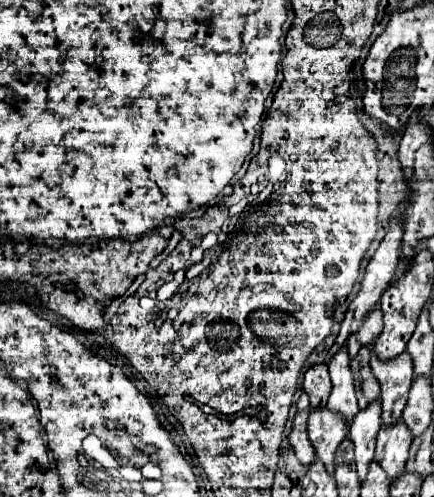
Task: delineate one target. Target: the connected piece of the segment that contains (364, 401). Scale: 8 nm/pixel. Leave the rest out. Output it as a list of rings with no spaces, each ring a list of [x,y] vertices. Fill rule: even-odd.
[[[358,355],[350,361],[350,369],[354,375],[354,385],[356,385],[356,397],[360,409],[366,407],[370,401],[380,397],[380,385],[372,375],[372,369],[368,365],[368,359],[360,359]]]

